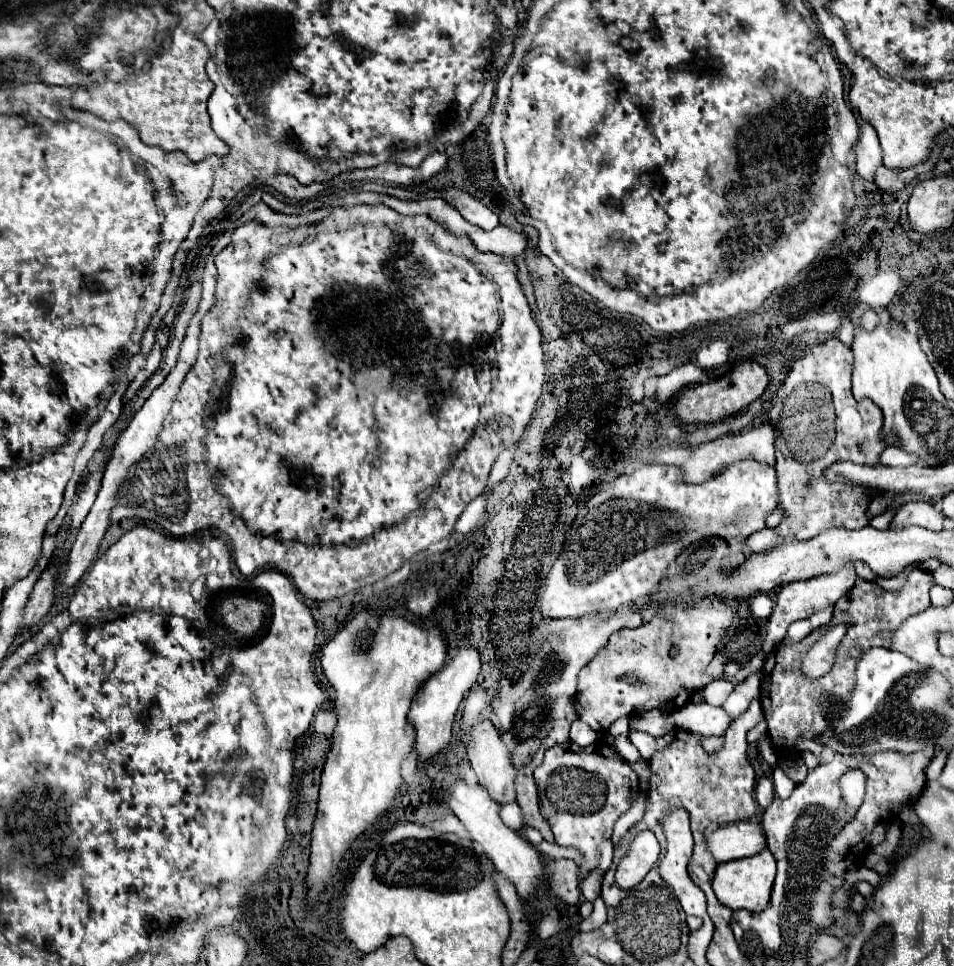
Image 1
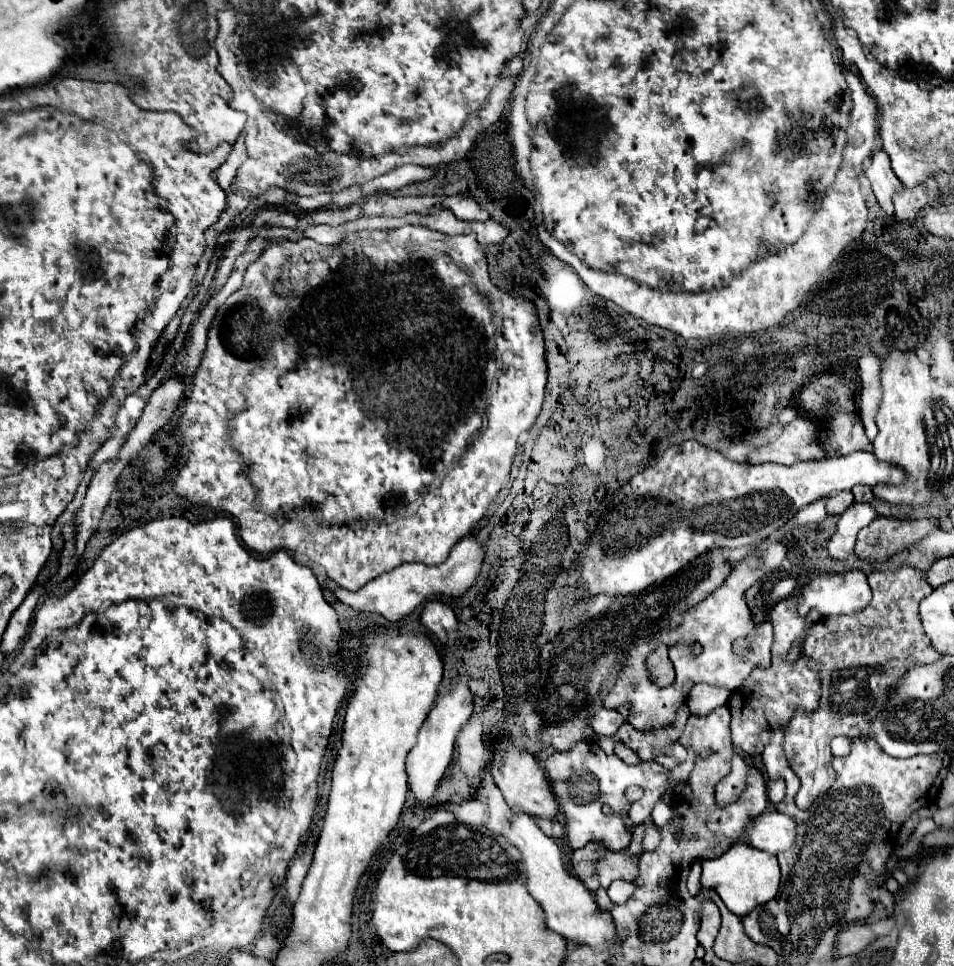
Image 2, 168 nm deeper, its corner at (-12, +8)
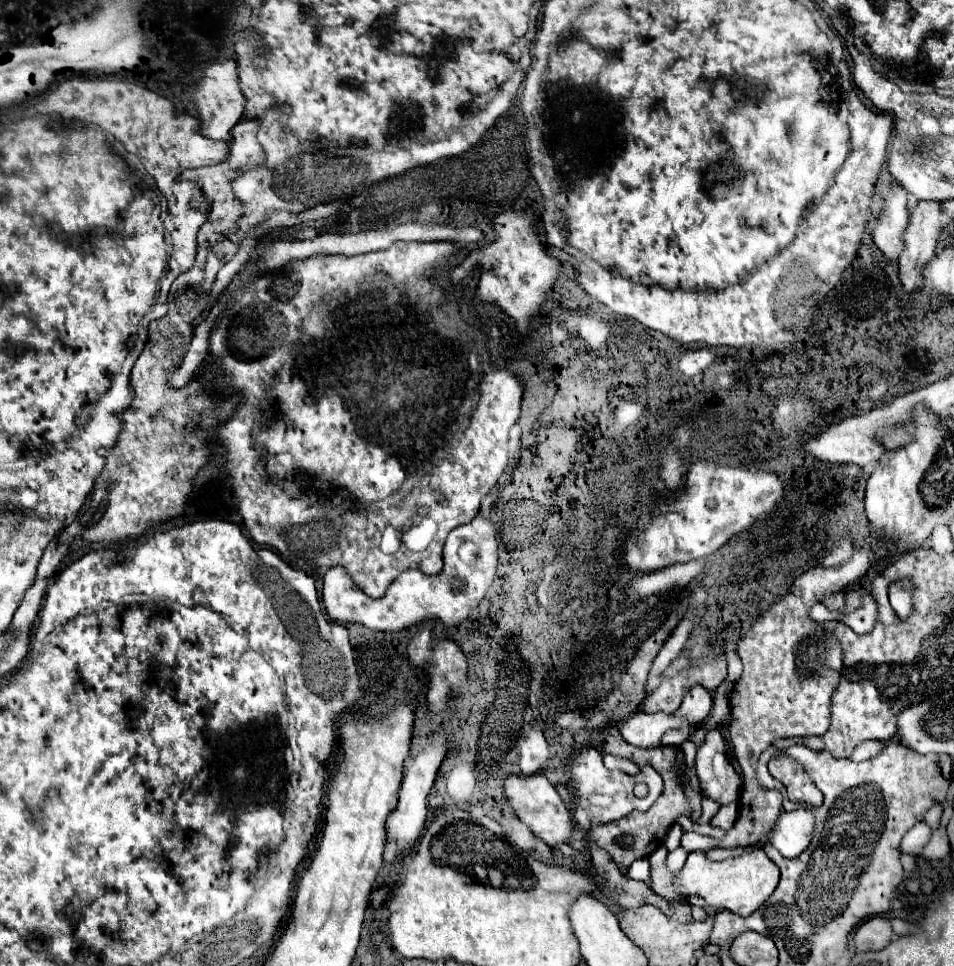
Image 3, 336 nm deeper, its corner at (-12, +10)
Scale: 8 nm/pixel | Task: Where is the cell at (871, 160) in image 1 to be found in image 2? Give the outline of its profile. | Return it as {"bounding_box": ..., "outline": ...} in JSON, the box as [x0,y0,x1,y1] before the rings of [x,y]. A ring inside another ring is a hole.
{"bounding_box":[867,150,903,216],"outline":[[[879,150],[873,156],[871,166],[867,168],[867,178],[873,186],[873,194],[877,198],[877,204],[883,208],[883,212],[887,216],[893,216],[893,194],[901,192],[903,186],[899,182],[899,178],[895,178],[893,170],[891,170],[891,162],[887,162],[887,154],[883,154],[883,150]]]}

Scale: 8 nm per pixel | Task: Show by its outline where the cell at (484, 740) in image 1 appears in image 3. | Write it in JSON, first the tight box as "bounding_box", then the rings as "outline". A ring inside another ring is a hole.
{"bounding_box":[503,772,573,848],"outline":[[[535,772],[529,776],[521,776],[521,774],[509,774],[503,782],[505,786],[505,794],[509,804],[513,806],[515,814],[531,828],[531,832],[535,836],[539,836],[541,840],[545,840],[551,848],[559,846],[561,842],[569,842],[571,834],[573,834],[573,822],[571,822],[571,810],[567,808],[567,804],[561,800],[561,796],[557,794],[555,786],[545,778],[545,774]]]}

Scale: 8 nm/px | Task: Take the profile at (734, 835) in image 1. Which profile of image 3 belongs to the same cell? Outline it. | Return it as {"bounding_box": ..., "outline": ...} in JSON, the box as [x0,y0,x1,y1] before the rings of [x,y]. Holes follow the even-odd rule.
{"bounding_box":[767,808,815,858],"outline":[[[799,808],[793,812],[781,812],[767,840],[783,856],[797,858],[811,842],[815,830],[815,818],[811,810]]]}

